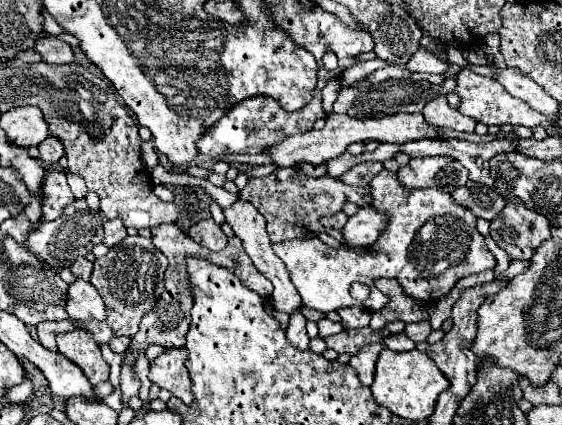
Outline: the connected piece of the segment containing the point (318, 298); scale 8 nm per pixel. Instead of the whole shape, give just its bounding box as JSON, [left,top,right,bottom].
[272,169,496,313]

